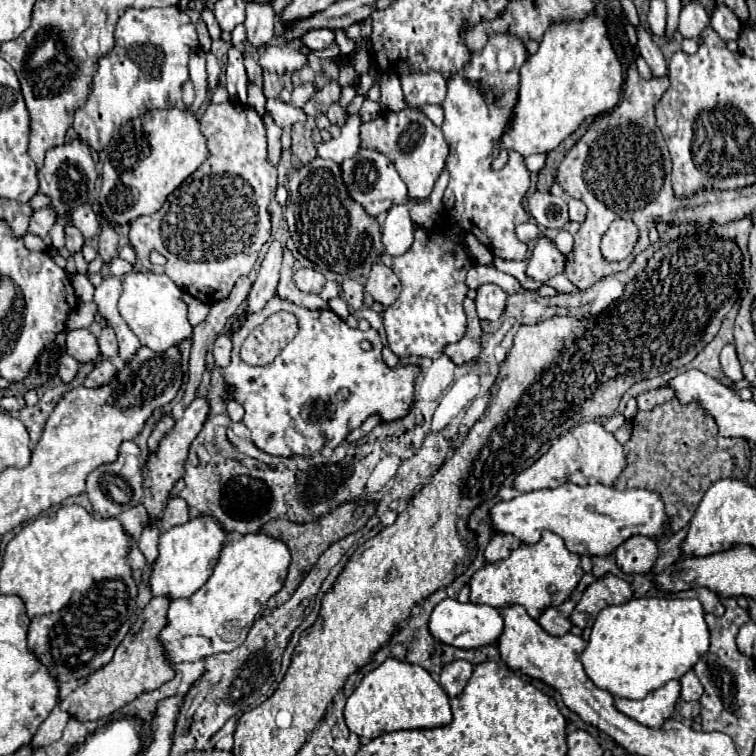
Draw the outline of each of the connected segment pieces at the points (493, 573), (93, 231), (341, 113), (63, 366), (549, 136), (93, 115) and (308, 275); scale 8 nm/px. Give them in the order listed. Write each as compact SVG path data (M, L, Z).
M544 531L538 543L520 545L508 559L486 563L482 569L478 569L470 579L470 601L492 607L518 603L532 619L538 619L544 609L564 603L578 587L582 575L584 571L580 567L580 555L570 553L558 535Z
M86 203L82 207L78 207L74 213L72 213L72 223L74 227L80 229L84 241L90 241L94 237L98 237L100 233L100 223L98 223L98 215L92 211L92 207Z
M334 103L334 105L330 105L330 109L328 109L328 119L330 119L330 123L332 125L338 125L338 127L342 127L344 123L346 123L346 109L340 105L340 103Z
M64 353L60 359L60 367L58 367L58 377L62 379L62 383L70 383L76 377L78 367L80 367L80 363L76 359L72 359L68 353Z
M590 13L582 21L554 23L544 33L538 51L530 55L520 69L518 103L512 123L502 137L502 153L494 159L492 167L504 167L510 149L518 151L522 157L556 149L586 117L614 109L620 101L622 85L624 65L612 45L606 17Z
M176 5L164 9L126 9L114 31L114 49L98 61L92 93L74 115L74 131L90 149L102 151L116 127L152 109L176 107L188 77L190 53L198 51L198 35L190 17Z
M306 267L306 269L298 269L294 273L294 283L304 293L320 293L326 283L326 277L322 273L318 273L316 269Z

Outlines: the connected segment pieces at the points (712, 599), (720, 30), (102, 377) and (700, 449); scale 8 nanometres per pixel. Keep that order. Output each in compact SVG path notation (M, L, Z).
M700 587L700 589L692 589L692 591L684 593L684 595L700 599L700 603L702 603L702 607L704 607L704 613L712 613L712 615L722 615L722 613L724 613L724 605L718 601L716 593L712 593L710 589Z
M716 3L712 15L710 15L710 23L712 31L716 31L720 35L720 39L730 41L738 37L740 31L740 19L732 13L732 9L728 9L724 3Z
M104 359L104 361L100 361L100 363L94 367L94 371L86 377L84 385L86 385L86 387L102 387L104 383L110 383L110 381L116 377L116 373L118 373L118 369L116 369L108 359Z
M676 397L652 411L638 411L632 419L632 437L624 445L626 467L616 479L616 489L648 489L664 499L664 511L670 521L670 533L686 527L696 513L704 491L720 479L720 471L700 471L704 455L720 447L720 435L714 419L698 405L682 405Z

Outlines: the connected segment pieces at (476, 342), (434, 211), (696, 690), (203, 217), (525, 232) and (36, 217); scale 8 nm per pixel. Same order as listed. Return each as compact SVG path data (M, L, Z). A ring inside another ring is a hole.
M466 301L464 303L464 309L466 309L466 315L468 315L466 335L460 341L456 341L456 343L446 345L446 349L444 349L444 353L456 365L464 365L464 363L476 361L480 357L480 336L482 329L480 326L481 321L478 315L476 315L476 309L474 309L474 301Z
M444 167L444 171L440 173L440 177L436 179L436 185L434 185L432 195L430 195L426 201L412 203L412 205L410 205L410 219L412 219L418 227L432 229L432 227L436 225L436 221L438 221L440 215L442 215L442 195L444 195L446 185L448 185L448 171L446 171L446 167Z
M688 671L682 679L680 679L680 685L682 685L682 699L684 701L692 701L692 699L700 699L702 695L702 685L696 677L694 671Z
M226 101L226 103L220 103L220 105L210 103L208 109L200 115L200 129L202 129L202 135L206 137L208 159L206 159L206 161L204 161L204 163L202 163L202 165L200 165L200 167L198 167L198 169L196 169L196 171L194 171L194 173L192 173L192 175L190 175L190 177L188 177L178 189L176 189L176 191L170 193L168 201L164 203L164 207L162 207L160 211L156 211L154 215L138 217L136 221L130 223L130 243L132 243L132 247L136 249L138 261L140 261L148 271L168 275L168 277L170 277L170 279L172 279L182 291L190 293L192 297L196 297L198 301L202 301L202 303L206 303L206 305L212 305L212 303L216 303L216 301L220 301L220 299L224 299L224 297L230 295L230 291L232 291L232 287L234 287L234 283L236 283L238 277L250 273L250 269L254 267L254 263L256 263L256 259L258 259L258 253L260 253L262 245L270 239L270 213L268 213L268 203L270 203L270 199L272 199L272 195L274 195L274 191L276 191L276 167L268 161L264 121L262 121L262 117L260 117L250 105L242 105L242 103L234 103L234 101ZM152 249L160 251L160 253L168 259L166 265L158 267L158 265L152 265L152 263L150 263L148 255L150 255Z
M522 223L522 225L518 225L516 235L518 235L520 241L530 243L530 241L536 241L540 237L540 229L536 225L532 225L532 223Z
M44 207L44 209L36 209L32 211L32 219L30 219L30 227L28 231L32 235L38 235L38 237L46 237L52 229L52 225L56 223L56 213L50 209L50 207Z

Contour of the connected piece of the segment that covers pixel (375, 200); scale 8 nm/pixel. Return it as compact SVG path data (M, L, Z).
M360 149L356 157L346 159L340 163L342 169L342 179L344 185L348 187L348 193L352 195L352 199L356 203L360 203L368 215L378 217L380 213L388 211L392 205L396 203L404 203L404 199L408 199L408 191L404 181L400 179L400 175L396 173L396 169L392 167L392 163L378 151L372 149Z

